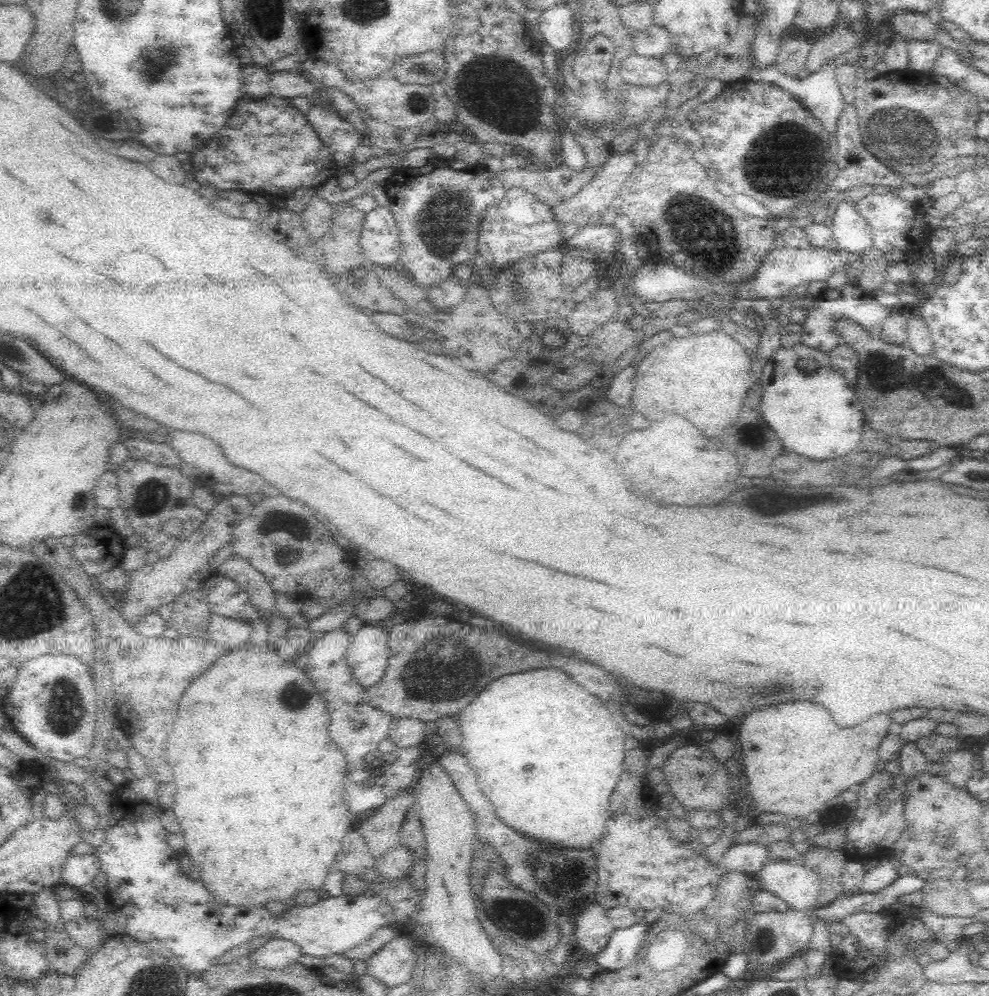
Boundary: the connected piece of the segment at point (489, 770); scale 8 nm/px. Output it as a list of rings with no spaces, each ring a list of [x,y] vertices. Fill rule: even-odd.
[[[538,668],[538,670],[528,670],[528,672],[518,672],[510,674],[510,676],[502,676],[494,680],[482,689],[478,696],[456,716],[462,716],[462,724],[459,724],[461,730],[461,746],[459,752],[464,754],[466,758],[478,758],[478,760],[470,760],[470,764],[474,766],[476,774],[478,774],[478,784],[482,788],[482,792],[490,798],[490,802],[496,808],[496,814],[502,822],[506,822],[508,826],[512,826],[514,830],[531,836],[532,838],[540,838],[540,840],[550,840],[558,846],[566,846],[566,848],[590,848],[604,832],[606,826],[606,818],[608,818],[608,806],[610,806],[610,794],[614,792],[622,770],[626,770],[624,763],[625,754],[632,744],[625,738],[628,729],[615,720],[615,715],[608,711],[608,708],[590,692],[586,692],[580,684],[572,682],[572,678],[558,670],[558,668]]]

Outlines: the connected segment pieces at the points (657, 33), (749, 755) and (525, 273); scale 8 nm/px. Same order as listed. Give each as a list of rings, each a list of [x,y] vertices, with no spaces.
[[[652,24],[640,32],[634,32],[634,50],[647,57],[660,58],[666,52],[671,52],[673,45],[671,34],[667,28]]]
[[[788,702],[788,704],[778,704],[778,706],[768,706],[768,708],[764,708],[764,710],[752,710],[746,718],[744,718],[744,722],[742,722],[742,726],[740,726],[740,750],[737,751],[737,756],[740,758],[740,754],[742,754],[742,758],[744,758],[744,768],[740,768],[742,770],[746,770],[746,776],[748,776],[748,788],[746,788],[746,795],[751,800],[753,800],[752,805],[749,807],[750,811],[758,812],[758,813],[766,813],[772,812],[772,814],[785,814],[788,816],[787,819],[792,818],[804,818],[804,816],[808,816],[810,812],[818,812],[818,810],[824,810],[822,814],[826,814],[828,810],[828,800],[832,800],[832,798],[836,798],[838,794],[844,792],[848,789],[855,789],[856,784],[862,784],[865,780],[868,780],[880,767],[880,746],[882,742],[884,742],[886,735],[890,733],[890,726],[896,730],[895,724],[892,724],[892,718],[888,716],[888,714],[876,714],[876,716],[872,716],[870,720],[866,720],[864,724],[858,724],[858,728],[838,728],[836,726],[836,722],[834,722],[834,718],[832,718],[832,714],[828,712],[828,708],[824,708],[822,704],[816,704],[816,702]]]
[[[560,245],[538,256],[521,258],[510,270],[495,276],[492,284],[489,285],[489,296],[496,310],[516,322],[530,322],[530,324],[564,313],[564,303],[568,296],[564,294],[562,288],[561,267],[566,254],[567,252]]]

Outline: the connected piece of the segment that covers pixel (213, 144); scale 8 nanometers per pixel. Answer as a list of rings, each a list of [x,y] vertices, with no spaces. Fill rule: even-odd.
[[[270,95],[265,99],[241,98],[231,114],[227,126],[215,135],[204,149],[194,150],[192,166],[194,178],[200,186],[214,186],[217,190],[238,190],[240,195],[264,191],[275,203],[281,203],[298,186],[320,186],[339,169],[330,152],[322,145],[318,134],[309,124],[307,115],[298,113],[285,98]]]

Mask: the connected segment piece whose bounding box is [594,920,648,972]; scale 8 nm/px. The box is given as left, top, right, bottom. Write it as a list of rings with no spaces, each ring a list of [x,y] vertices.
[[[642,920],[630,928],[618,929],[612,933],[606,948],[594,958],[602,971],[618,972],[634,962],[648,932],[648,926],[640,922]]]

